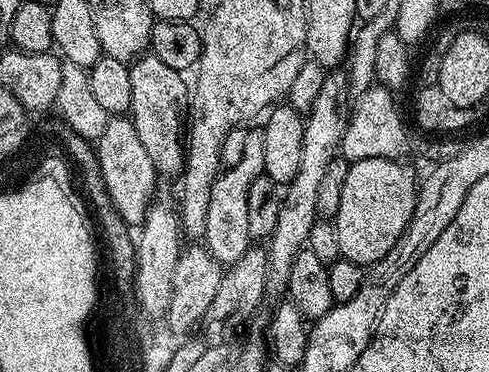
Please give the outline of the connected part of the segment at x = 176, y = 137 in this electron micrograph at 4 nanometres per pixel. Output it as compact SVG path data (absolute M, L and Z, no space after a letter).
M146 53L132 60L129 73L131 75L131 105L128 114L135 125L135 133L139 133L139 142L143 149L151 153L151 161L155 165L158 176L180 176L185 165L186 144L183 136L187 131L187 104L190 102L191 87L182 72L163 65L159 57Z

